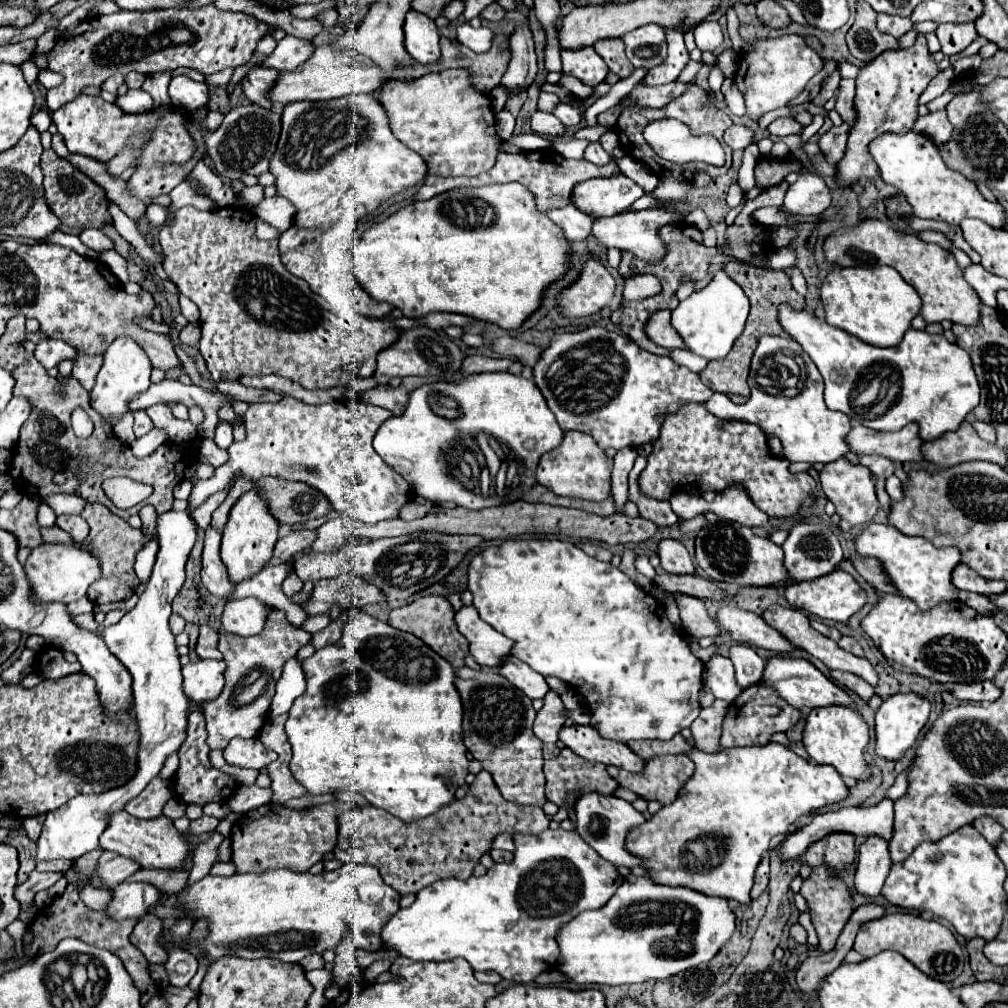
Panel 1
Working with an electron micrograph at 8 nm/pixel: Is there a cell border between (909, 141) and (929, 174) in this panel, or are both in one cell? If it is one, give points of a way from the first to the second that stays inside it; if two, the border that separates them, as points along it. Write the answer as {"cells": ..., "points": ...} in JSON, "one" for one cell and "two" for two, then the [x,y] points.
{"cells":"one","points":[[916,166]]}

